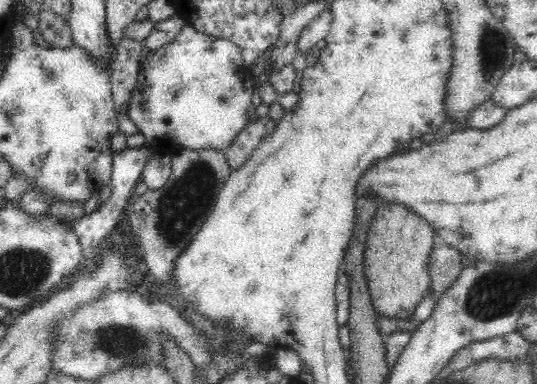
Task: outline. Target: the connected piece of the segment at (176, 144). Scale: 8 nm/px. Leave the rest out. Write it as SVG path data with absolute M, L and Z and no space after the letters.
M185 24L173 42L156 51L148 51L143 45L143 51L147 51L148 56L140 65L136 87L128 100L127 115L138 127L138 132L145 136L144 146L157 153L208 147L228 149L249 121L248 109L255 91L254 78L250 68L244 65L240 47L228 39L202 34Z

